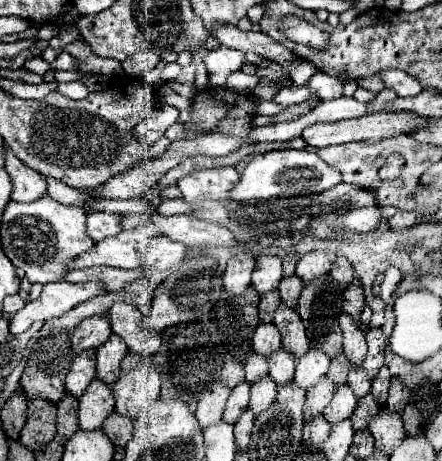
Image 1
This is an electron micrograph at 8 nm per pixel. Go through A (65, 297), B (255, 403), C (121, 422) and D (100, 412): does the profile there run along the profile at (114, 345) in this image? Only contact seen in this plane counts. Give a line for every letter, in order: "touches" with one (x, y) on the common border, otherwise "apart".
A: apart
B: apart
C: apart
D: touches (103, 382)

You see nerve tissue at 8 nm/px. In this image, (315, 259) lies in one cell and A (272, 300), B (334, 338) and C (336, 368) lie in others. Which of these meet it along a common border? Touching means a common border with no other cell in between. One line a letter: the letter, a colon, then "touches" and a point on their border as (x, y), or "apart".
A: apart
B: touches (315, 278)
C: apart

